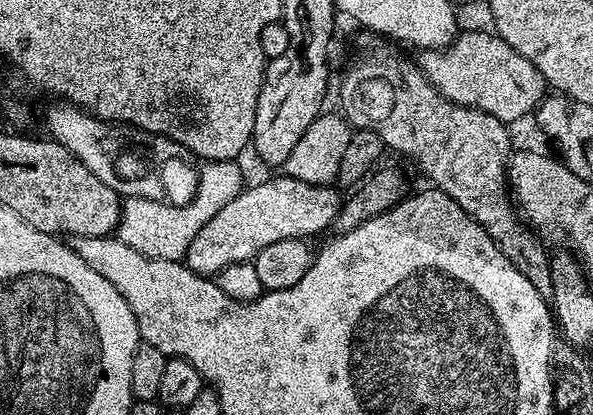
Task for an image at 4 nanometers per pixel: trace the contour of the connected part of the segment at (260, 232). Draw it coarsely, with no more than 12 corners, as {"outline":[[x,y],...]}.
{"outline":[[283,174],[245,187],[194,236],[212,278],[282,238],[331,229],[342,196]]}

